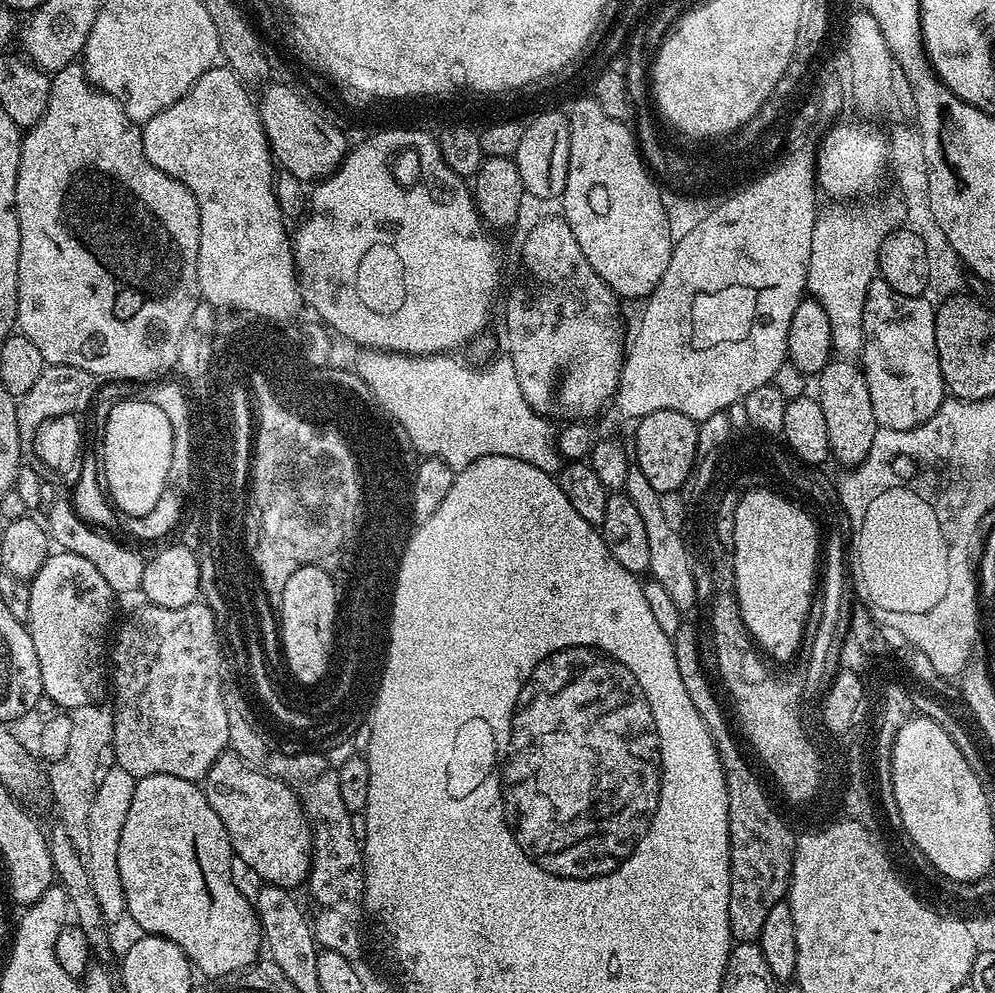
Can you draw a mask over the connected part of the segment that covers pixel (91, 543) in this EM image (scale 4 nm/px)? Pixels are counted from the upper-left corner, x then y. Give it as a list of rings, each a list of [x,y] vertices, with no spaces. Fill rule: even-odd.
[[[55,499],[51,501],[49,508],[52,509],[48,512],[46,528],[50,533],[51,539],[55,543],[57,540],[60,543],[59,547],[63,551],[73,552],[75,556],[86,558],[86,562],[90,562],[90,566],[94,566],[94,570],[98,570],[98,574],[102,574],[106,586],[114,594],[120,594],[120,592],[139,593],[141,591],[144,583],[145,557],[142,558],[134,549],[127,548],[124,544],[119,544],[114,537],[108,536],[112,534],[107,531],[80,519],[76,509],[72,507],[67,499]]]

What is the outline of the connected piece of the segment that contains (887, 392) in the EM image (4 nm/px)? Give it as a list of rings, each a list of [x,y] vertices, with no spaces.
[[[874,278],[868,283],[862,313],[862,371],[870,390],[870,406],[874,406],[874,418],[880,428],[905,432],[922,426],[945,401],[946,389],[934,338],[935,325],[936,308],[931,299],[898,294],[898,290],[894,290],[894,286],[890,286],[883,278]]]

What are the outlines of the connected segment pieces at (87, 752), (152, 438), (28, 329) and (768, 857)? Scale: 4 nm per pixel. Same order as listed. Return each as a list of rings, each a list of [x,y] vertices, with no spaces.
[[[89,702],[73,709],[70,717],[72,731],[66,754],[60,760],[49,763],[50,768],[46,770],[46,784],[50,786],[50,794],[56,804],[61,827],[72,838],[77,851],[86,856],[89,852],[89,836],[86,833],[88,805],[98,778],[100,762],[112,752],[114,714],[109,707],[107,709],[96,705],[96,702]]]
[[[124,400],[108,412],[108,421],[104,424],[104,479],[108,481],[108,494],[117,509],[130,516],[143,517],[150,514],[165,489],[169,487],[168,471],[173,471],[171,462],[172,423],[149,400]]]
[[[73,62],[66,65],[61,72],[52,76],[52,93],[50,94],[50,102],[46,102],[46,114],[42,114],[42,118],[33,128],[27,129],[23,133],[20,141],[20,165],[18,166],[18,178],[16,179],[16,213],[18,214],[18,226],[20,227],[20,249],[18,250],[18,298],[16,299],[16,323],[19,331],[26,338],[30,338],[30,342],[34,342],[34,346],[38,346],[38,350],[42,350],[42,358],[48,364],[69,364],[70,366],[78,366],[82,370],[91,372],[97,378],[103,376],[117,376],[120,380],[144,380],[156,378],[159,372],[168,372],[177,367],[176,359],[178,358],[178,350],[182,338],[193,327],[192,319],[196,316],[196,300],[201,299],[200,287],[198,286],[198,278],[196,277],[196,259],[198,258],[198,238],[200,237],[200,215],[198,214],[198,206],[196,200],[190,194],[190,190],[180,180],[170,178],[162,170],[158,170],[158,166],[154,166],[150,162],[150,158],[146,158],[144,153],[144,133],[141,125],[137,121],[132,120],[124,111],[122,106],[114,99],[113,96],[107,96],[105,92],[101,92],[93,88],[87,76],[84,75],[84,69],[79,63]]]
[[[707,716],[704,720],[724,768],[728,795],[728,853],[730,854],[730,930],[733,941],[750,944],[759,941],[766,914],[789,895],[792,887],[792,863],[795,838],[789,821],[764,797],[764,788],[756,781],[749,761],[738,757],[725,736],[724,716]]]

